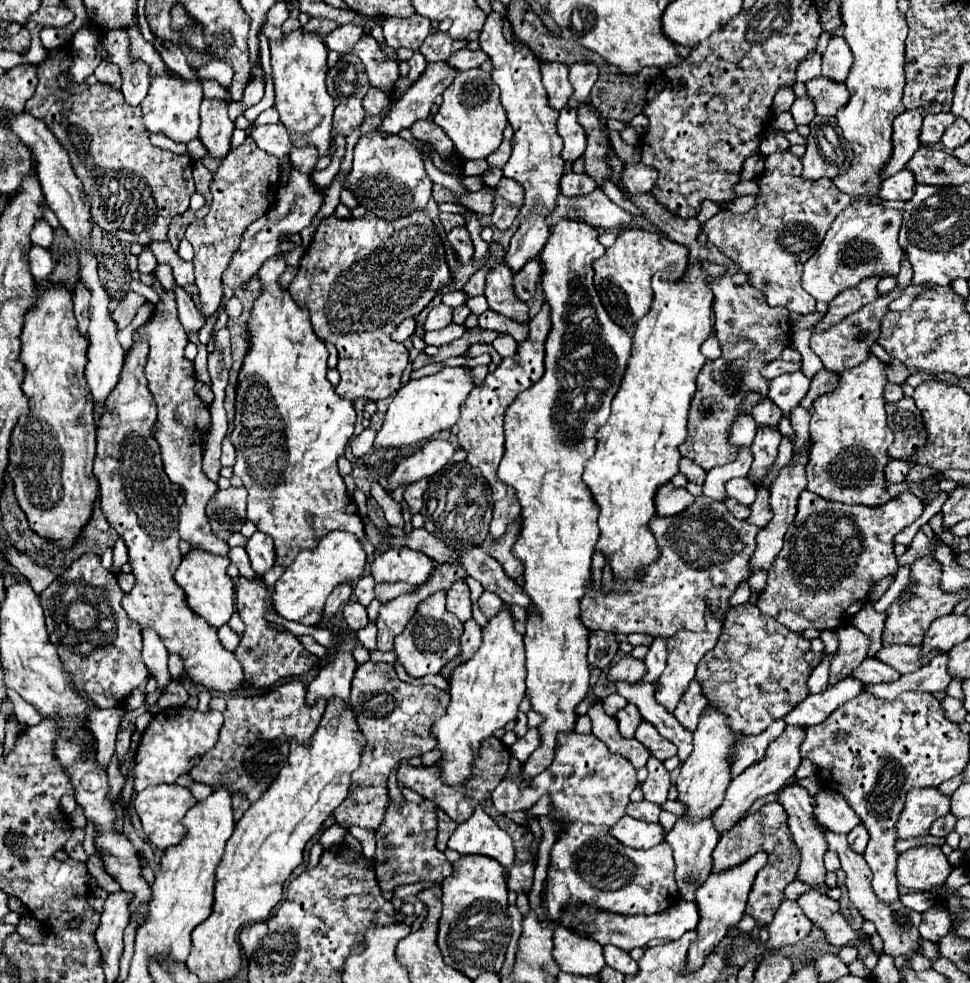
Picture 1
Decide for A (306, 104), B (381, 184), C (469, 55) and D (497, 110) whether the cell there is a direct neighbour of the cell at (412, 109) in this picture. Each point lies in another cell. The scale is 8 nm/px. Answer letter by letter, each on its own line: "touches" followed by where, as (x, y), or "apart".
A: apart
B: touches (387, 132)
C: touches (452, 65)
D: touches (449, 84)

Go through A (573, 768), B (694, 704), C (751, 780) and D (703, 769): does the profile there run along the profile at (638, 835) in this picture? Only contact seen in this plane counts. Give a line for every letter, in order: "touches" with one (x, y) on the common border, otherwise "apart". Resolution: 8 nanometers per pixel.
A: touches (628, 845)
B: apart
C: apart
D: apart

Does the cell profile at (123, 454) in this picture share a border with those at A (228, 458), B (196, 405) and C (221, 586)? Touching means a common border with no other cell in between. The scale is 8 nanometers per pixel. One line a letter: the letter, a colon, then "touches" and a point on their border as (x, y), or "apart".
A: apart
B: touches (156, 409)
C: touches (187, 600)

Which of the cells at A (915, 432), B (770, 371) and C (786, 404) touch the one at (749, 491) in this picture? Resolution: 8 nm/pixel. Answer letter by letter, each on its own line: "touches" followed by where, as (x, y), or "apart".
A: apart
B: apart
C: apart

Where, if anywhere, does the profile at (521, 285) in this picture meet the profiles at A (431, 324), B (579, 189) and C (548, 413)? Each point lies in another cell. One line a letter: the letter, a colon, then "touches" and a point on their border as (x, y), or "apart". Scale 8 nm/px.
A: apart
B: apart
C: touches (543, 271)

